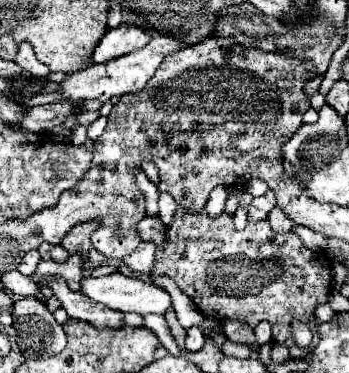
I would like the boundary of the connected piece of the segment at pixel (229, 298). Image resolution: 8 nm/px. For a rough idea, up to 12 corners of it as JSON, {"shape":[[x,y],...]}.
{"shape":[[178,206],[152,274],[214,320],[314,334],[332,262],[266,220]]}

